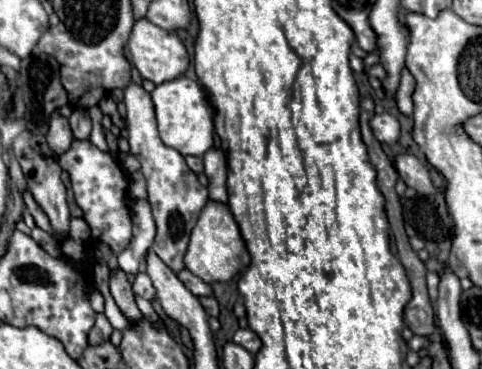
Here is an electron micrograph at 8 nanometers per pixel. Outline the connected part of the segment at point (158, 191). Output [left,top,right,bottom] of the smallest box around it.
[123,81,209,273]

